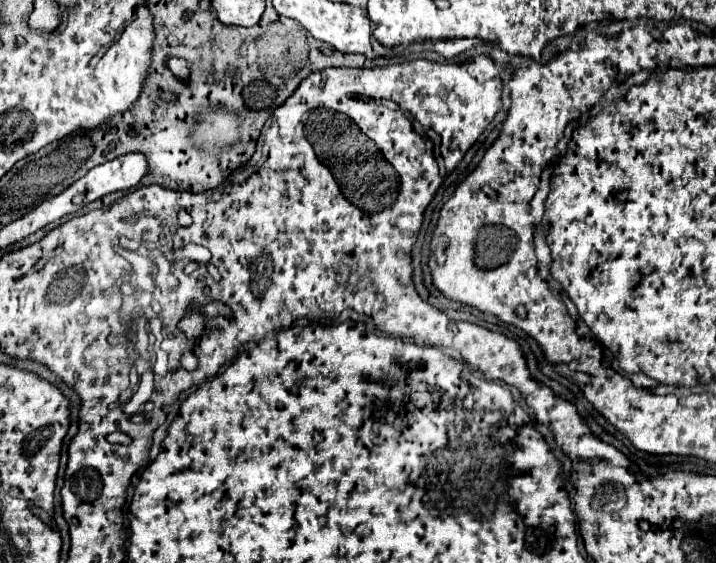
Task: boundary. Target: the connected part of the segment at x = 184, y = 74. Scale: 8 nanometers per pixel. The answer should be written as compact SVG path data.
M170 59L170 71L178 77L178 79L188 79L190 75L190 65L186 59Z

